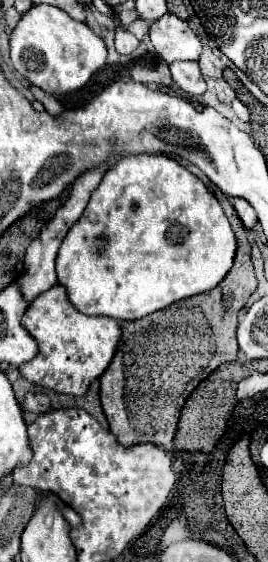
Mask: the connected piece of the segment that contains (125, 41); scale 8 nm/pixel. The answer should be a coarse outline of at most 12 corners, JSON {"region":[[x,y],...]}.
{"region":[[123,28],[115,32],[117,52],[131,54],[139,40]]}

